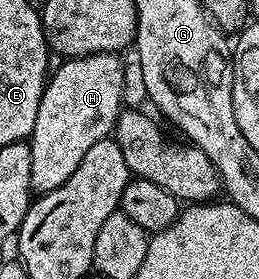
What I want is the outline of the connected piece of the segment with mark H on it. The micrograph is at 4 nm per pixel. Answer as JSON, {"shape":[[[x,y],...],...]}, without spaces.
{"shape":[[[113,52],[75,56],[63,59],[62,65],[49,73],[40,110],[36,110],[34,133],[28,138],[32,150],[30,186],[35,193],[64,186],[88,149],[113,133],[114,123],[124,108],[122,87],[126,84],[126,72],[122,69],[122,58]]]}

